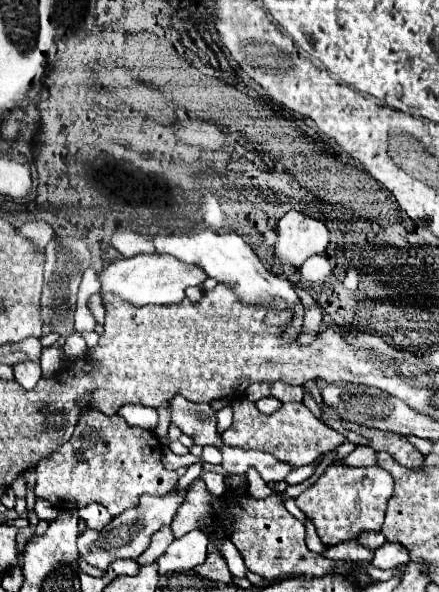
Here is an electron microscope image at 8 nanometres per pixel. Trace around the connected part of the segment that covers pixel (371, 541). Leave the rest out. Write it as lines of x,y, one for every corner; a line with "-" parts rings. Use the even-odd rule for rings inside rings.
360,531
354,541
360,543
362,547
370,549
370,551
376,551
386,541
386,537
380,531

